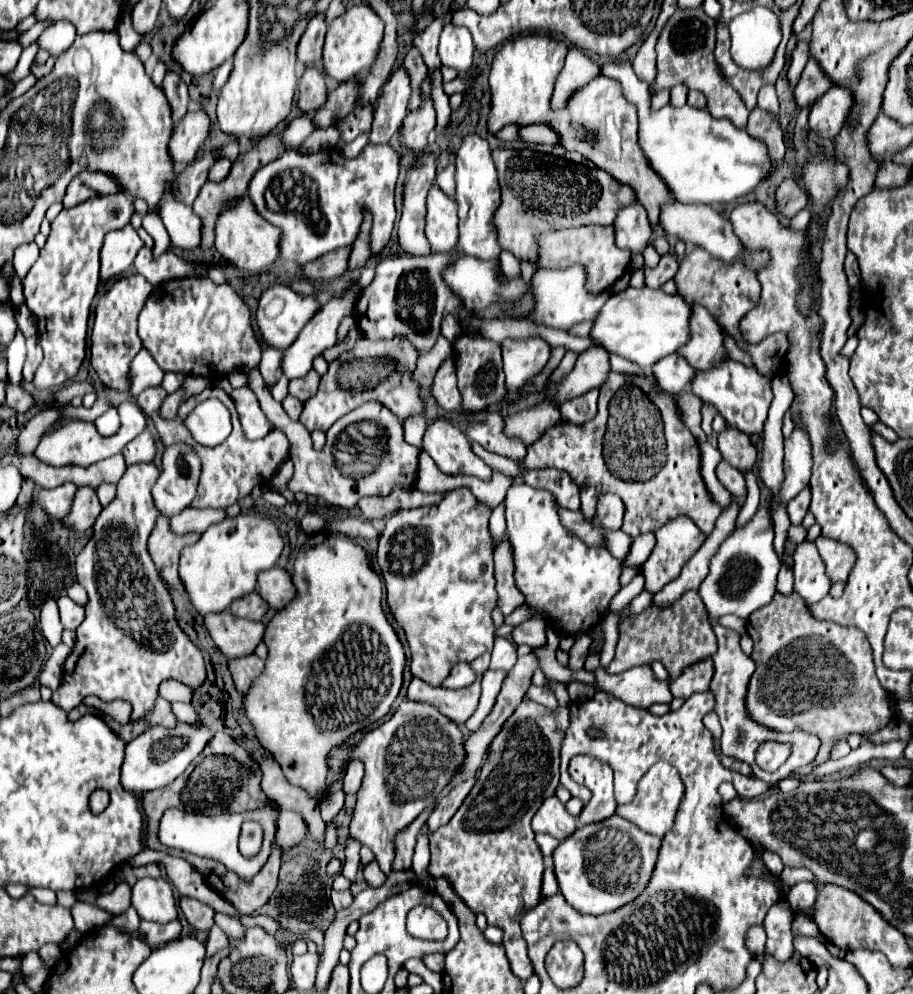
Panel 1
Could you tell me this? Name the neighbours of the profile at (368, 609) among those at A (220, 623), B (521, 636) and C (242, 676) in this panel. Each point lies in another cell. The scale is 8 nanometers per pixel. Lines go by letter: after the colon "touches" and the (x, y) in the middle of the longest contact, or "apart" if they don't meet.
A: touches (263, 633)
B: apart
C: touches (256, 676)

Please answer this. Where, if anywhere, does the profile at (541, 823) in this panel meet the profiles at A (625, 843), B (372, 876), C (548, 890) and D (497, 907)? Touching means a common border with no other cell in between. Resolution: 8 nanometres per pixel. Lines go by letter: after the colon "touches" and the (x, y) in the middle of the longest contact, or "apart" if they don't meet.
A: touches (570, 834)
B: apart
C: apart
D: touches (536, 812)

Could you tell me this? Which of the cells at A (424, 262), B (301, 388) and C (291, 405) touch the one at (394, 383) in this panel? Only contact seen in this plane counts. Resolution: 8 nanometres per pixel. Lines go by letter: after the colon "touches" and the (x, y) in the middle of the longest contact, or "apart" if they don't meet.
A: touches (394, 336)
B: touches (315, 390)
C: touches (300, 412)

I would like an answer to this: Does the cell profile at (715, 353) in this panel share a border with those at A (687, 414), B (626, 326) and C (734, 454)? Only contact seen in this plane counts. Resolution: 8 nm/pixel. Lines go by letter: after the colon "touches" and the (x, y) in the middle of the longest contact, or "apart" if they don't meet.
A: apart
B: touches (688, 329)
C: apart

